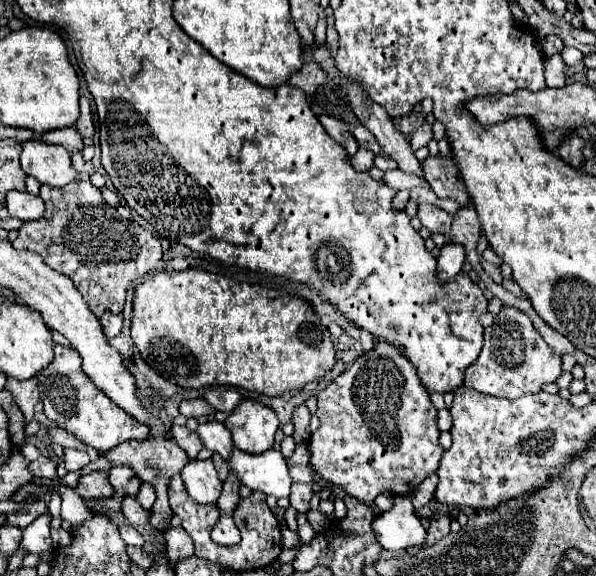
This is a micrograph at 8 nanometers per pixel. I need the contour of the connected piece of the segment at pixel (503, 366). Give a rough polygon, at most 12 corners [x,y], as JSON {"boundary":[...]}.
{"boundary":[[521,310],[485,328],[463,386],[521,398],[555,382],[561,356]]}

